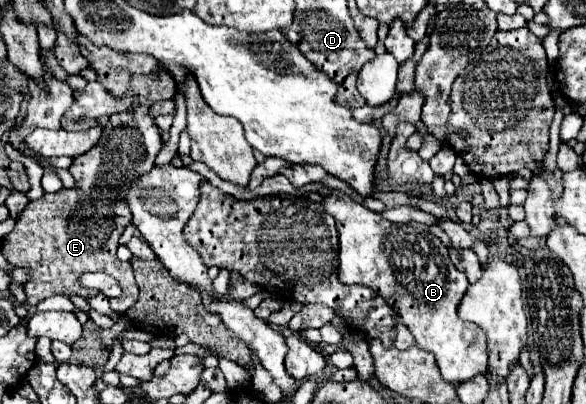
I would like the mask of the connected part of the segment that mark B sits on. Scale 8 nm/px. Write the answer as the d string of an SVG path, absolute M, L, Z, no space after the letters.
M328 190L324 192L324 210L334 216L338 238L340 238L340 268L338 278L344 284L362 284L376 290L390 306L396 306L402 324L412 332L416 338L418 348L428 350L436 356L436 364L440 368L442 378L452 384L466 382L476 374L486 374L486 334L474 322L460 320L456 306L462 300L462 294L468 288L468 278L452 264L448 256L448 248L430 232L426 224L408 222L408 224L394 224L380 214L368 210L360 202L356 202L350 194L342 190Z

